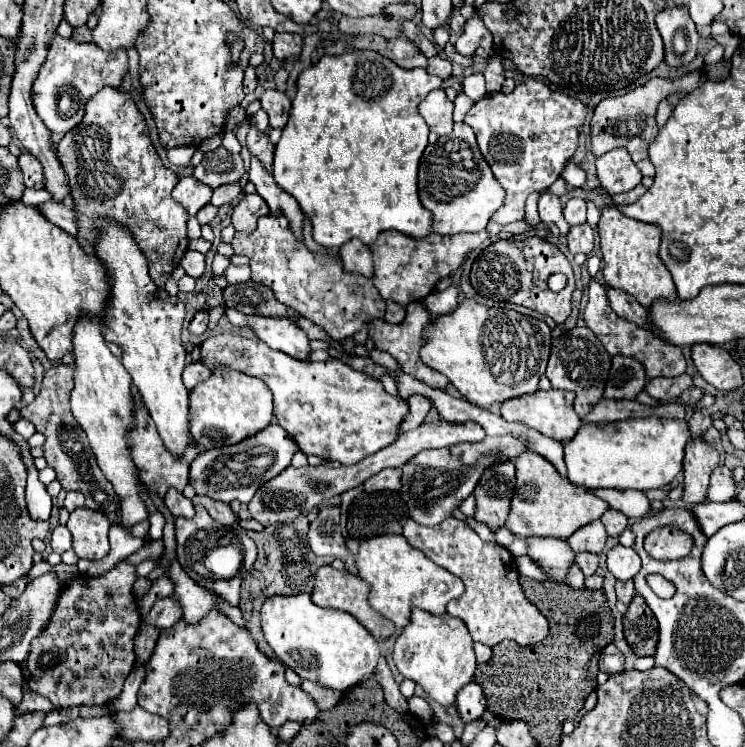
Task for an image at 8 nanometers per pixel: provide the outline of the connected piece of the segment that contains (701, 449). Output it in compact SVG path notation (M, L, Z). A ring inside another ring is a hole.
M695 439L687 445L685 461L683 461L683 473L685 473L685 491L683 501L685 503L703 503L707 501L707 489L709 489L709 477L713 469L719 463L719 453L703 439Z

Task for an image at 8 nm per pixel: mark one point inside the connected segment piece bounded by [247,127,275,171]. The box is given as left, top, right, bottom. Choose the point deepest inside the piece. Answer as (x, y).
(258, 143)

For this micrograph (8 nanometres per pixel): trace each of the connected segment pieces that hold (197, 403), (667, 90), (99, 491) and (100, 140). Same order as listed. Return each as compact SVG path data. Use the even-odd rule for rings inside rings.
M215 367L211 377L191 391L191 433L201 451L235 445L237 441L257 433L271 421L273 399L269 389L255 377L249 377L231 367Z
M691 71L685 73L679 79L663 79L663 77L655 77L649 79L645 85L621 95L621 97L611 97L611 99L603 99L597 107L595 107L595 115L591 119L591 149L597 157L601 157L603 153L615 149L615 147L625 147L631 153L633 163L637 165L637 169L643 175L653 177L655 175L655 167L649 161L649 145L655 141L659 129L655 123L655 115L657 115L657 107L663 99L667 99L673 91L683 91L683 93L691 93L693 89L697 89L701 85L701 71Z
M63 363L53 365L43 375L39 395L33 399L31 405L21 409L21 417L29 419L37 427L37 431L45 435L43 457L57 471L57 481L63 485L65 491L73 491L73 489L81 491L87 499L85 507L89 507L89 509L107 513L107 505L111 505L113 511L117 511L119 499L117 499L111 483L105 479L103 471L99 469L99 465L91 453L89 441L71 413L71 405L69 405L71 391L73 391L73 365L63 365Z
M103 87L99 93L95 93L85 105L83 121L57 141L57 157L69 181L73 211L77 213L77 227L79 227L77 237L85 239L89 245L95 245L97 229L93 229L93 223L97 217L111 219L113 223L127 227L133 233L141 253L149 261L149 271L151 271L149 275L153 283L159 285L159 289L163 289L165 281L179 265L189 245L185 211L171 197L171 191L177 185L177 175L171 169L167 169L159 159L151 143L151 137L147 133L147 121L137 109L133 97L127 91L115 89L115 87Z

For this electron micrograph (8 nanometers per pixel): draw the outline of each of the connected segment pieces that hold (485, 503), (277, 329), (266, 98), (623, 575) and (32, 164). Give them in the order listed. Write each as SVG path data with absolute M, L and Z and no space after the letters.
M501 463L501 465L489 467L483 473L473 493L477 499L475 521L485 523L491 531L497 531L499 527L503 527L511 509L513 491L515 491L515 465Z
M247 315L247 325L257 335L257 339L261 339L269 347L279 349L291 357L307 359L307 355L311 351L309 343L307 343L309 341L307 333L289 319Z
M267 89L259 101L261 101L261 107L265 109L265 113L269 115L269 127L283 129L289 119L291 99L277 89Z
M615 545L607 553L607 569L613 573L615 579L629 581L629 579L633 579L639 573L641 559L639 559L635 549L623 547L623 545Z
M21 153L19 155L19 167L25 177L25 185L33 189L43 189L41 181L41 163L31 155L31 153Z

